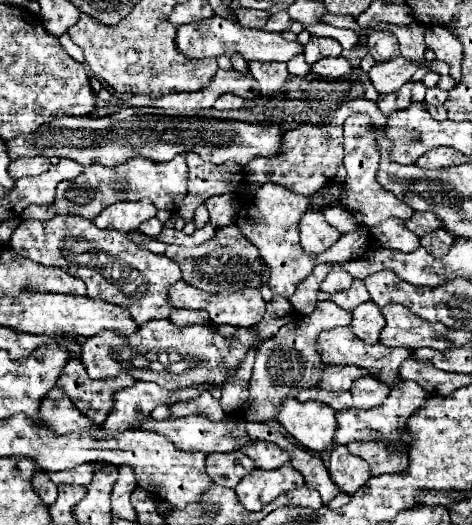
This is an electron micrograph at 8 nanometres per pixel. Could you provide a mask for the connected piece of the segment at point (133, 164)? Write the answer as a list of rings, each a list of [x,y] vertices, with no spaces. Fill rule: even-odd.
[[[176,156],[170,162],[152,162],[148,158],[132,158],[116,168],[90,168],[90,172],[82,172],[74,184],[62,182],[56,188],[56,200],[48,208],[48,212],[28,212],[26,218],[48,220],[56,214],[72,214],[94,220],[104,208],[124,200],[142,200],[148,198],[158,210],[176,212],[186,196],[186,182],[188,182],[188,168],[184,156]]]

